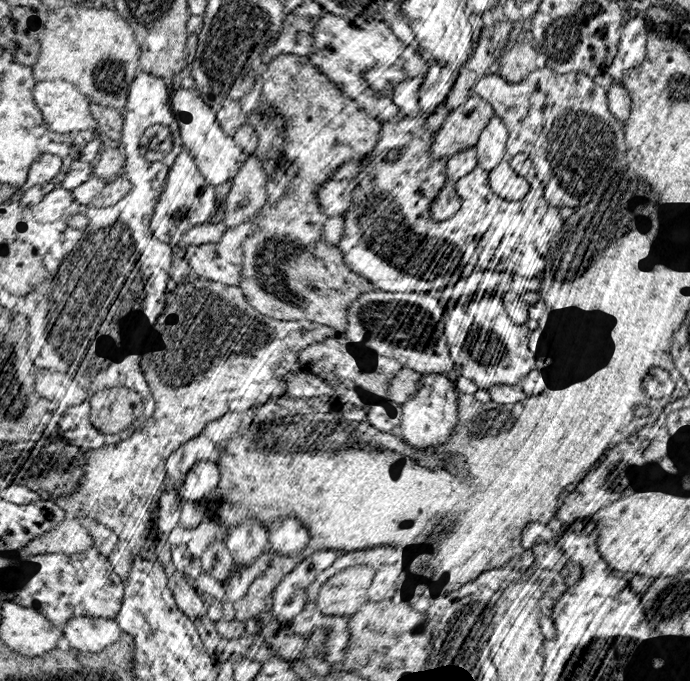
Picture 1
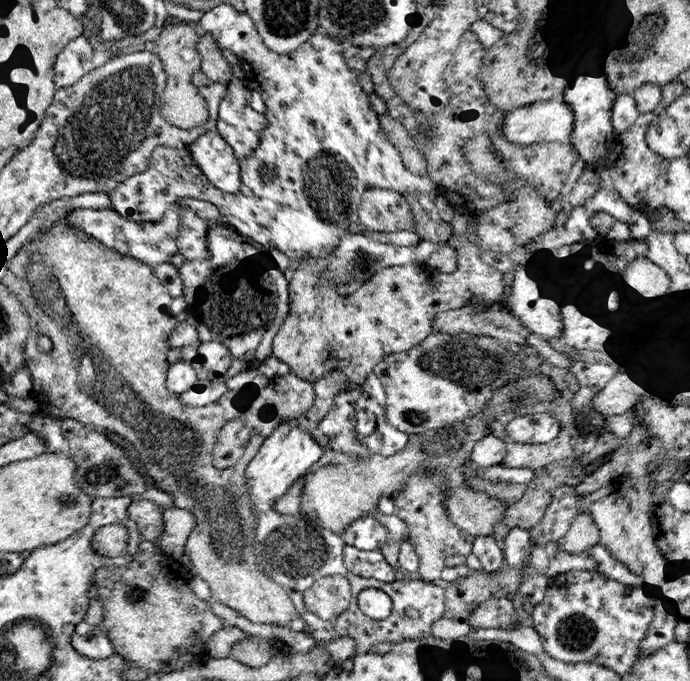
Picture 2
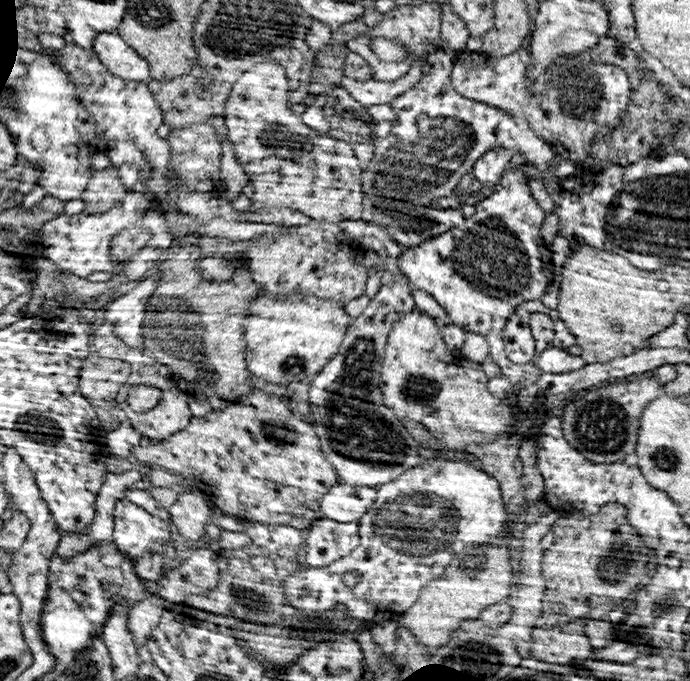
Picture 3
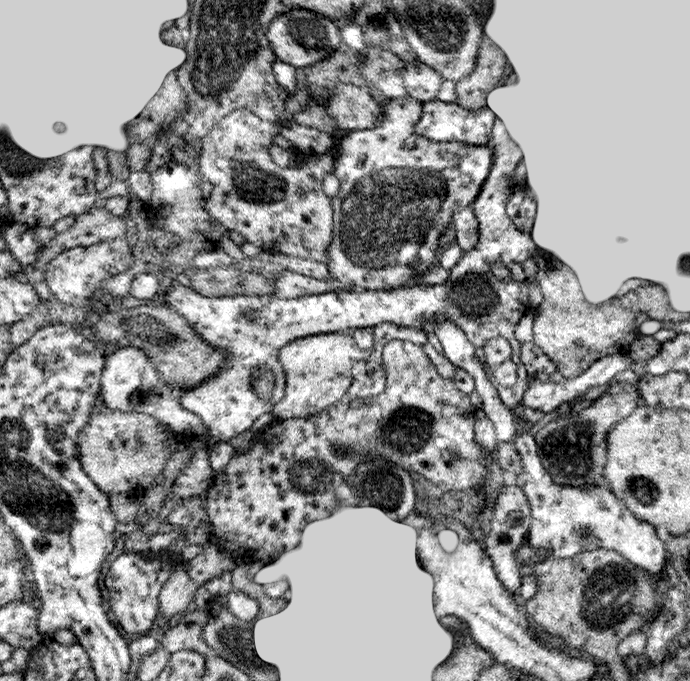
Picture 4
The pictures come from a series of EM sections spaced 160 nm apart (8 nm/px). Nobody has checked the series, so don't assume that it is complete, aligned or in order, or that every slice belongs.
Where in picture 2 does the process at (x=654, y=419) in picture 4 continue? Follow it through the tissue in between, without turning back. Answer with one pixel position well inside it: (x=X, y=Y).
(x=21, y=507)

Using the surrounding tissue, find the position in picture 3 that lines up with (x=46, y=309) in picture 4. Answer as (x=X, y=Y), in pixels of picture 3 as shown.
(x=59, y=281)

